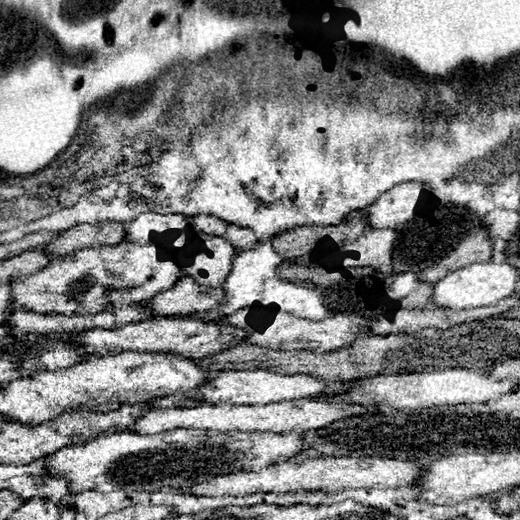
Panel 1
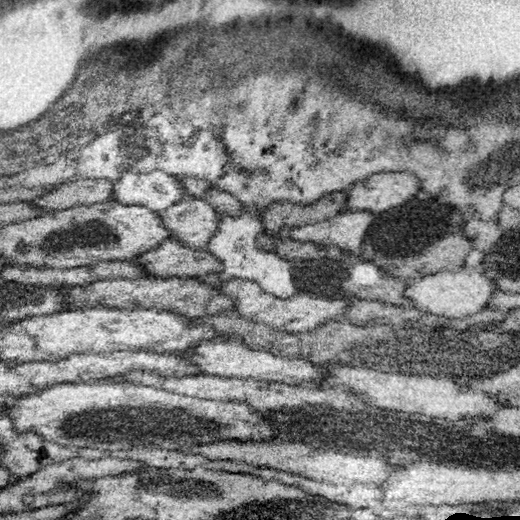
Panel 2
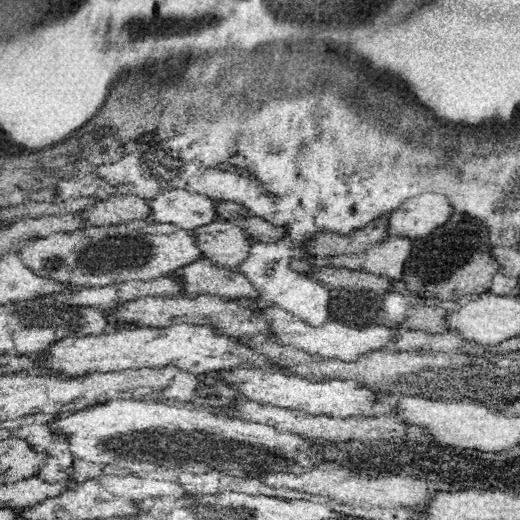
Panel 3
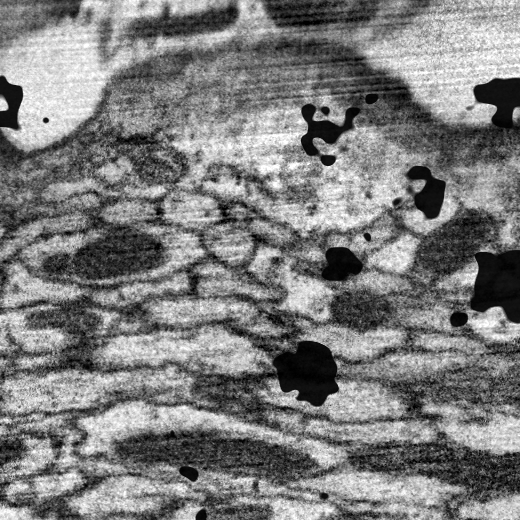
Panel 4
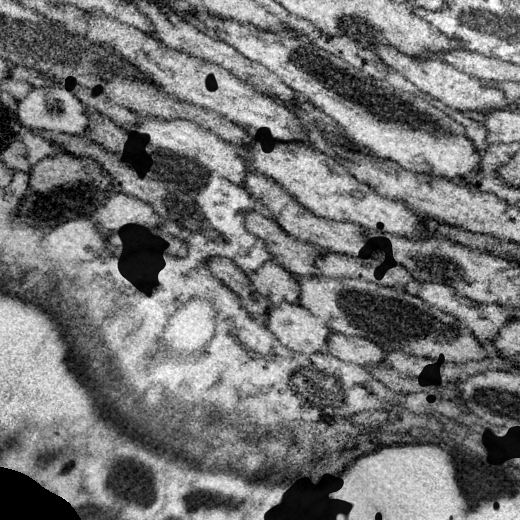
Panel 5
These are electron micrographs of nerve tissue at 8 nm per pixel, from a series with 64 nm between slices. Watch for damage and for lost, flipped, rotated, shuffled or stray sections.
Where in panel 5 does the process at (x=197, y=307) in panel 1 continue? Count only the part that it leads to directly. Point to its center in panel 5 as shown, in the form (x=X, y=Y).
(x=299, y=258)

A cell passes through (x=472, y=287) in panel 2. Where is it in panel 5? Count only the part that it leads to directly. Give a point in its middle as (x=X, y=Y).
(x=55, y=109)

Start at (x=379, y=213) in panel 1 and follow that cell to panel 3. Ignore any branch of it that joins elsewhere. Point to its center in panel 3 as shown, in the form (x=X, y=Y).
(x=417, y=217)

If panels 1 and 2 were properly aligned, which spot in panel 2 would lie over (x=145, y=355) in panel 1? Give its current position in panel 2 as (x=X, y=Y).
(x=116, y=311)

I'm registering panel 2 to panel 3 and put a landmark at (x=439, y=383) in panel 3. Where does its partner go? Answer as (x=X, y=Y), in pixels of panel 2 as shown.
(x=414, y=356)

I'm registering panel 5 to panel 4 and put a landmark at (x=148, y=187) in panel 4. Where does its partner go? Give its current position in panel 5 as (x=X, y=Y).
(x=336, y=370)

